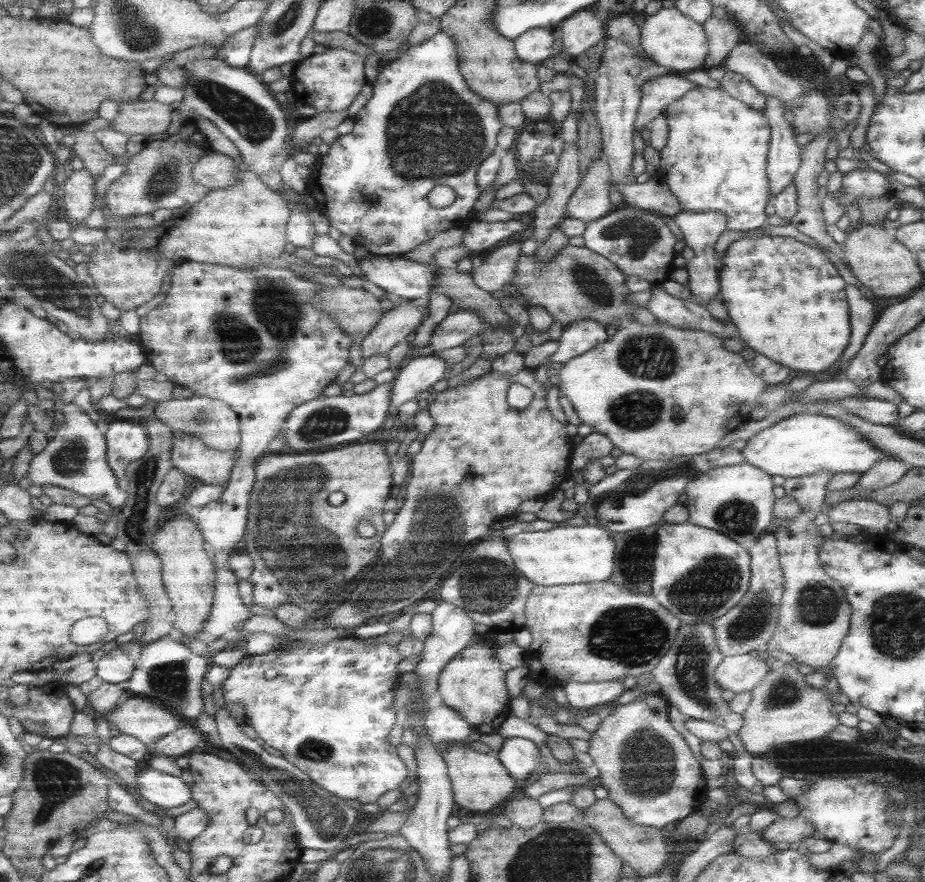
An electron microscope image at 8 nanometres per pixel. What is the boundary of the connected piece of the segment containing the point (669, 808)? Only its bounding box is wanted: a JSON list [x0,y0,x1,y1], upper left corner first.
[588,691,707,829]

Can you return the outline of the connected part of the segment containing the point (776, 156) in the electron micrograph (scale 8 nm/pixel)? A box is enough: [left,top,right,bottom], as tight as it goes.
[764,97,801,197]

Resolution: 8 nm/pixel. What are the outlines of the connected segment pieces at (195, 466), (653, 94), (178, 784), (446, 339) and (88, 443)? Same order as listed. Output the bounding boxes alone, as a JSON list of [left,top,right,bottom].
[[172,431,238,488],[634,73,697,132],[138,768,194,809],[430,309,484,354],[28,401,129,510]]

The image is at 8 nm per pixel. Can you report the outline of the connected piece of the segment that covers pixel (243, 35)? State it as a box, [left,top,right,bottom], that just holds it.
[217,24,259,68]

